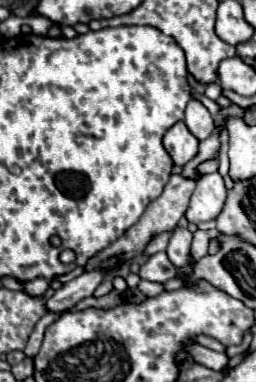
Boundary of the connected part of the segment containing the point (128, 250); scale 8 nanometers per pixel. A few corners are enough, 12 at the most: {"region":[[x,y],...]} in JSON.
{"region":[[171,175],[123,237],[89,259],[139,255],[151,237],[173,229],[185,215],[195,181]]}

